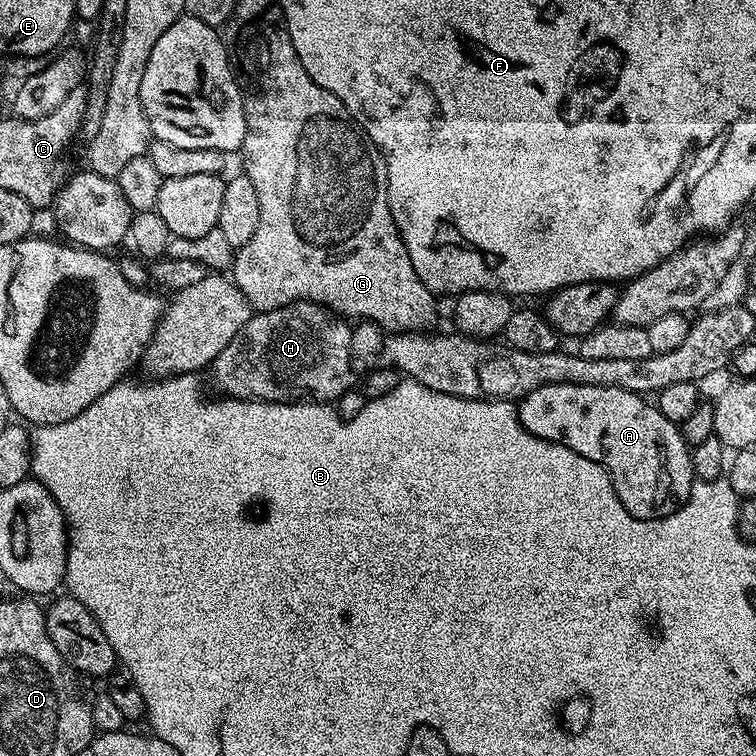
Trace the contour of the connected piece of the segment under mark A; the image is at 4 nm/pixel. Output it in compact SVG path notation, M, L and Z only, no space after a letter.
M547 384L538 386L518 404L520 424L531 436L539 440L549 440L561 444L590 462L603 464L607 470L617 498L634 518L639 520L661 520L663 516L674 514L688 501L694 483L692 453L690 445L684 441L679 427L667 420L656 409L655 403L648 404L643 395L627 392L621 388L606 386L586 386L585 384Z

